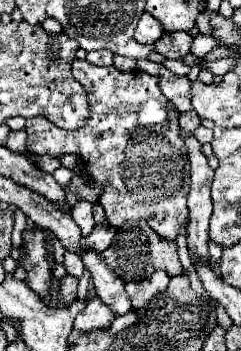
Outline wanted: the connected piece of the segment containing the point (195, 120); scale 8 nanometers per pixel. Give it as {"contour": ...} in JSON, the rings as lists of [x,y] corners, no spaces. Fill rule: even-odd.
{"contour":[[[188,110],[188,112],[180,114],[178,121],[182,129],[189,134],[194,132],[194,128],[200,126],[200,118],[198,118],[198,114],[194,110]]]}

